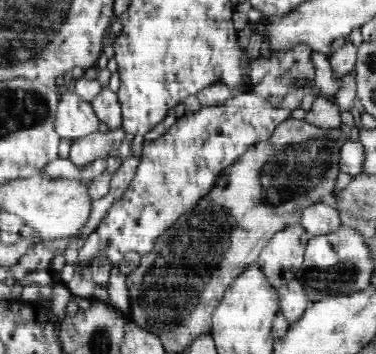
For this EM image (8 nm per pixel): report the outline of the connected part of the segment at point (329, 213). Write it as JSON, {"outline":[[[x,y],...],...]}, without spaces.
{"outline":[[[317,203],[303,209],[300,223],[313,237],[335,232],[343,226],[340,221],[340,211],[324,203]]]}

